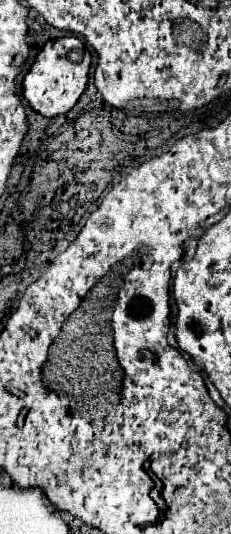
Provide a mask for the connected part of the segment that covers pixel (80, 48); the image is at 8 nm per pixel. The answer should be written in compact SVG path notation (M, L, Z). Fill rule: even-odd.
M66 36L58 40L48 40L24 78L24 98L42 116L52 118L66 114L68 110L74 108L74 104L88 86L90 64L92 64L92 54L88 52L88 48L80 38Z

